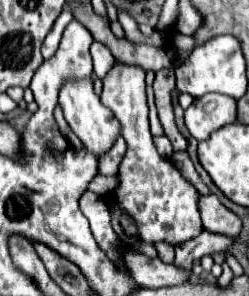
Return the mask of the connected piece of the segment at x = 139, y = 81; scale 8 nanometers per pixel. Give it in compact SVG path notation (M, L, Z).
M115 60L113 68L103 78L101 102L115 112L121 122L121 132L125 132L127 152L119 168L119 186L111 194L119 206L137 222L139 238L143 242L169 242L181 244L199 236L203 232L199 200L201 194L189 184L183 174L173 166L173 162L161 158L153 146L147 120L147 98L145 98L145 70L141 66L131 66Z

